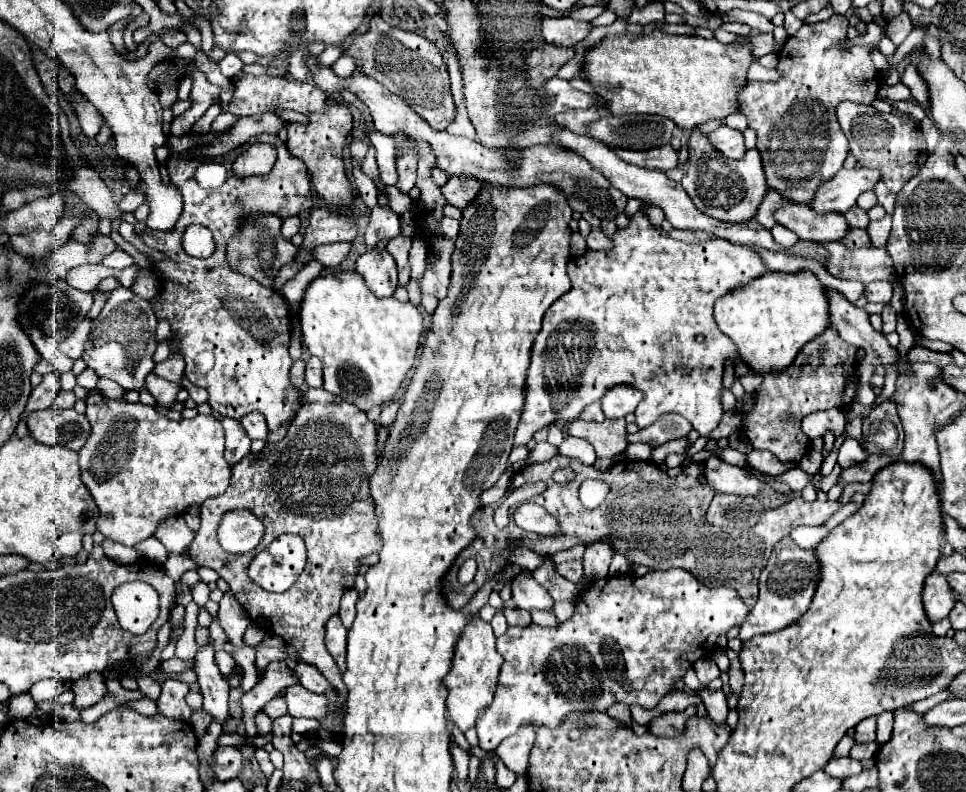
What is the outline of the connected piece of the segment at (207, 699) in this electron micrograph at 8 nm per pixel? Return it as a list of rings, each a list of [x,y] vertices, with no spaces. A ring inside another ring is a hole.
[[[212,639],[198,649],[194,657],[194,671],[198,675],[198,685],[204,697],[204,711],[210,713],[220,723],[228,719],[228,683],[222,679],[218,665],[214,661],[214,643]]]

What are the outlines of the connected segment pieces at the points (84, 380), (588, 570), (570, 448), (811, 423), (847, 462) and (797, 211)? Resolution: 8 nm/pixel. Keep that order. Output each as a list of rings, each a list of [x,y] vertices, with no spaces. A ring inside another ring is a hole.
[[[86,369],[86,371],[82,371],[82,373],[78,375],[78,385],[82,385],[82,387],[88,387],[88,389],[92,389],[92,391],[102,393],[102,391],[98,389],[98,375],[96,375],[92,369]]]
[[[608,543],[588,545],[586,553],[584,553],[584,575],[590,581],[606,579],[612,555],[614,555],[614,551],[612,551],[612,547]]]
[[[566,437],[558,449],[562,455],[576,457],[586,465],[592,465],[596,461],[596,453],[594,453],[592,445],[588,441],[582,441],[580,437]]]
[[[842,409],[816,411],[816,413],[810,413],[808,417],[802,419],[802,431],[810,439],[826,435],[828,431],[834,433],[834,437],[840,437],[844,433],[844,427],[846,427],[846,417],[844,417]]]
[[[846,439],[840,447],[840,453],[838,453],[838,463],[842,469],[848,469],[848,467],[854,467],[854,465],[860,465],[864,463],[868,457],[868,453],[860,447],[860,443],[856,439]]]
[[[782,199],[780,207],[774,211],[774,219],[806,241],[840,241],[848,233],[844,215],[816,215],[810,207],[786,199]]]

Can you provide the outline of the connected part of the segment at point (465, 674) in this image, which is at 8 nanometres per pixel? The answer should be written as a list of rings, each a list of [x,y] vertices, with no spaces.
[[[474,617],[462,631],[462,637],[454,651],[452,669],[444,677],[444,685],[448,687],[446,715],[462,733],[472,729],[476,725],[476,717],[480,715],[480,711],[486,711],[490,707],[498,683],[500,665],[502,665],[502,655],[496,651],[496,635],[490,623]]]

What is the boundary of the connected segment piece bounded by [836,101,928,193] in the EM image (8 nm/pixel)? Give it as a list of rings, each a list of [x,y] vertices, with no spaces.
[[[844,101],[836,109],[840,127],[850,143],[850,153],[862,167],[882,171],[882,181],[894,193],[898,193],[908,179],[920,173],[920,167],[926,163],[928,149],[920,125],[902,113],[880,113],[872,105],[860,105]]]

